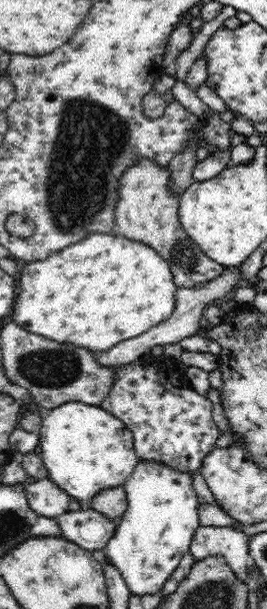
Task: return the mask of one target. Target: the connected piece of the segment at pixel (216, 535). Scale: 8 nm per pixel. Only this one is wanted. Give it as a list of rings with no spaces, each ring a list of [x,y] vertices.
[[[200,526],[195,530],[193,540],[197,557],[223,555],[231,567],[231,571],[241,579],[248,581],[247,562],[249,556],[249,539],[251,535],[245,535],[231,526]]]

